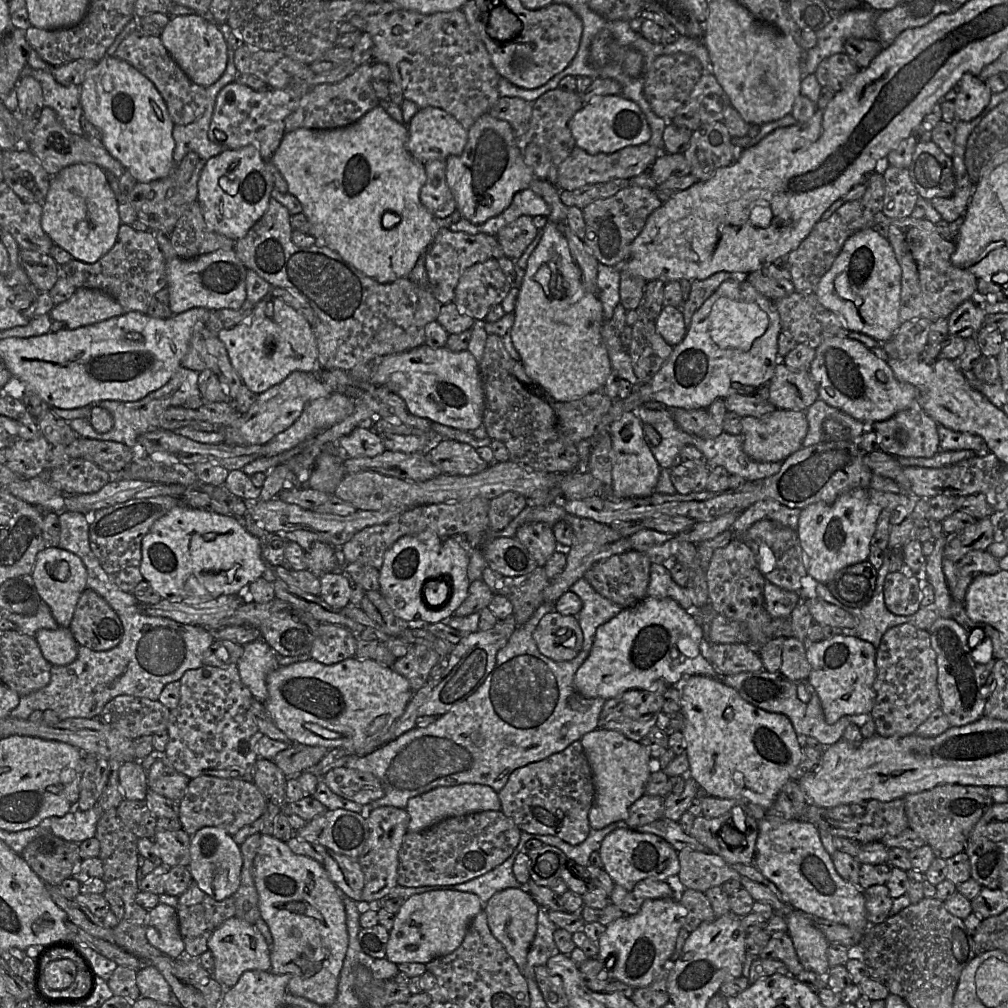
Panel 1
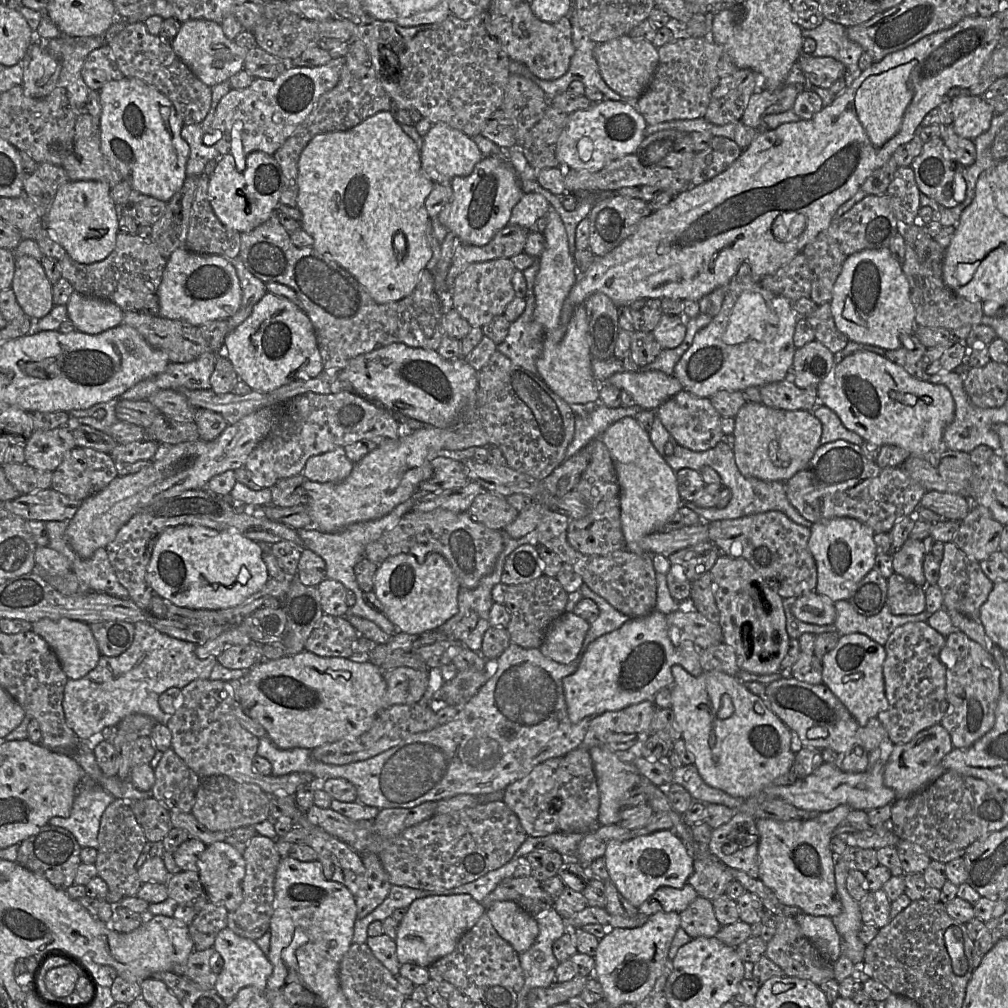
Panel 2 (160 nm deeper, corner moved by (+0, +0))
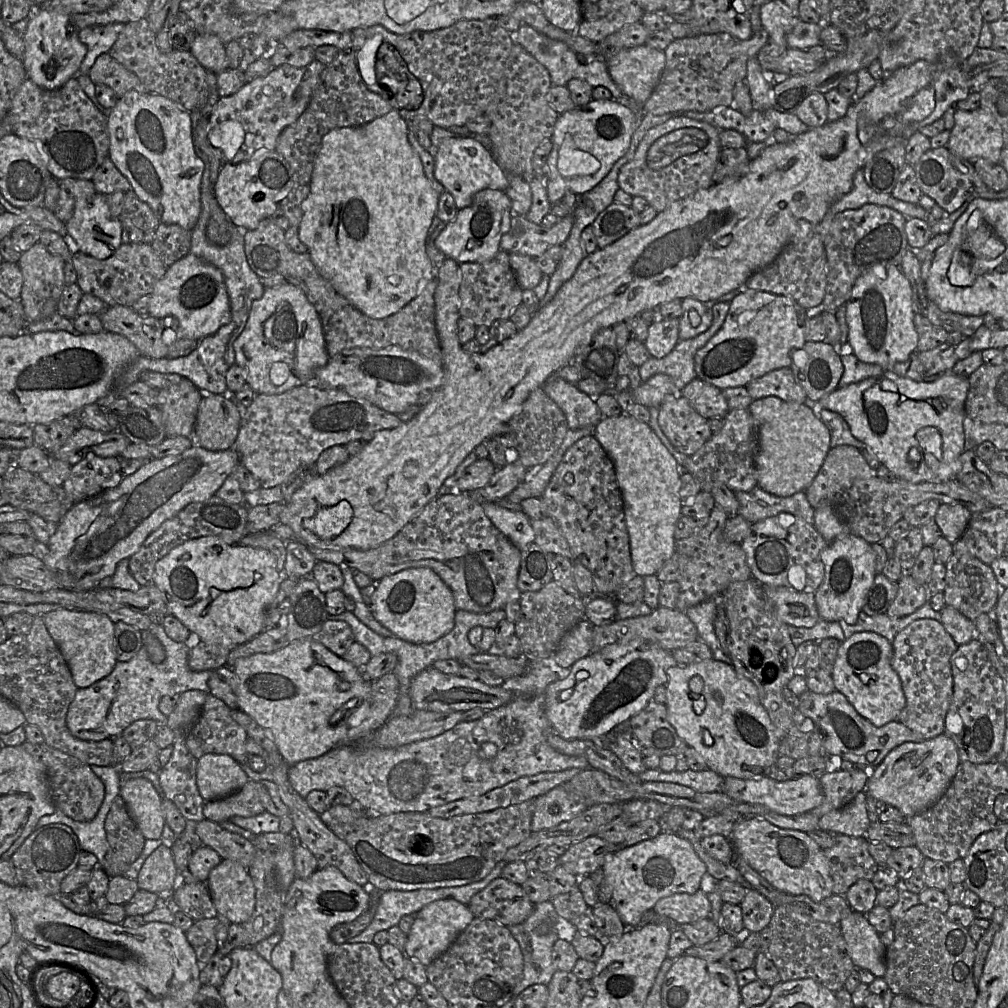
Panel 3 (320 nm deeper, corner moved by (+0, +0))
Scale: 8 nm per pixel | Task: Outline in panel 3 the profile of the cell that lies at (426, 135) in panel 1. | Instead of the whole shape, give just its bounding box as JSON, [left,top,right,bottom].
[434,135,508,209]

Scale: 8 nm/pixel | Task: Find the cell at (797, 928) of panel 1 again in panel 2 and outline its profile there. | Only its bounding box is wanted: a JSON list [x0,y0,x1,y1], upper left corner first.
[795,913,842,964]

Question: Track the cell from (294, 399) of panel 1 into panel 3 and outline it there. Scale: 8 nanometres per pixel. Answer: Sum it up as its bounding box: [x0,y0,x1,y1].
[43,444,239,591]

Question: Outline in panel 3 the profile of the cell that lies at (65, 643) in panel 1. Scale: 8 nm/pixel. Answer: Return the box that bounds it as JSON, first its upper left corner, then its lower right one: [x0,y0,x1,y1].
[43,609,118,688]

